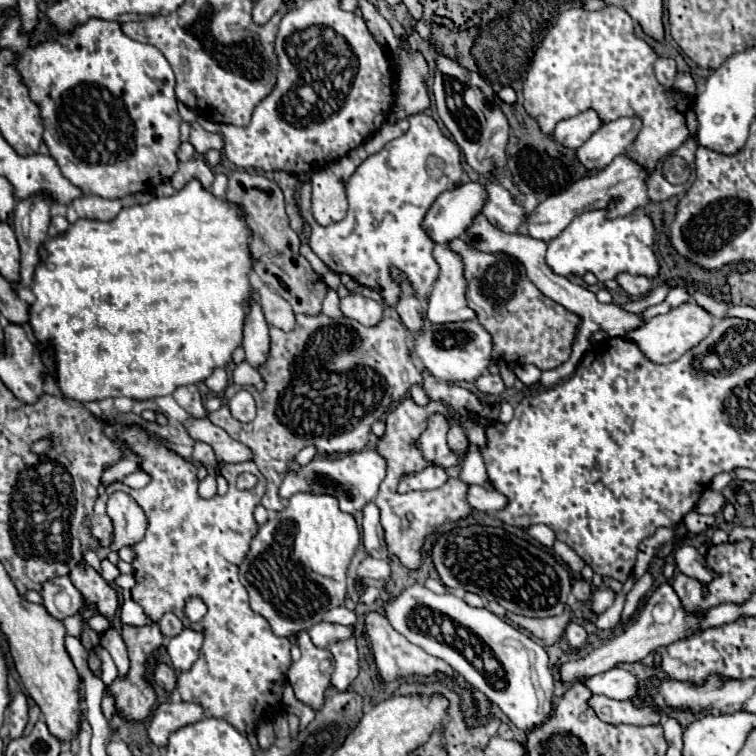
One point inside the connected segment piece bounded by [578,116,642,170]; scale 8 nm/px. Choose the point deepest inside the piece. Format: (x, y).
(612, 139)

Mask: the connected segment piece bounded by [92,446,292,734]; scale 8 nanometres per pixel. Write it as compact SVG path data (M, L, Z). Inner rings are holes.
M152 446L134 454L142 464L156 464L156 474L150 474L154 478L142 490L132 490L122 482L108 486L106 494L96 500L92 534L102 544L112 536L106 498L116 490L126 490L144 510L148 518L146 536L132 546L132 568L136 578L136 584L130 590L132 600L138 602L144 614L154 622L166 612L174 612L190 630L204 632L204 646L198 660L184 676L178 676L178 692L184 702L200 704L206 716L222 718L242 734L250 734L260 720L268 718L264 716L266 712L280 706L282 692L288 684L286 672L292 664L292 642L270 632L270 624L250 608L248 592L238 580L238 566L246 558L250 542L258 532L252 514L266 492L266 478L254 462L240 462L232 470L224 465L221 474L230 486L228 492L224 496L202 500L198 496L198 468L190 460L180 458L166 446ZM242 472L252 472L258 478L256 488L236 488L234 480ZM194 596L202 598L208 608L204 620L196 624L184 614L184 602Z

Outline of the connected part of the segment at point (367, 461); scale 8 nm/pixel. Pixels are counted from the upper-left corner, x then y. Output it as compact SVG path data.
M362 450L362 452L352 452L340 458L330 458L330 456L316 456L312 458L306 466L296 464L290 460L286 478L282 480L280 486L280 498L288 500L290 496L298 492L314 492L314 494L328 494L338 498L338 504L342 512L356 514L360 512L368 502L372 502L378 494L378 486L386 476L386 460L376 452L376 450Z

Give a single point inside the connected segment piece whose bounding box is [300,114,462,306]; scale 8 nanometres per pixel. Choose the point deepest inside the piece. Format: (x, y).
(389, 195)

